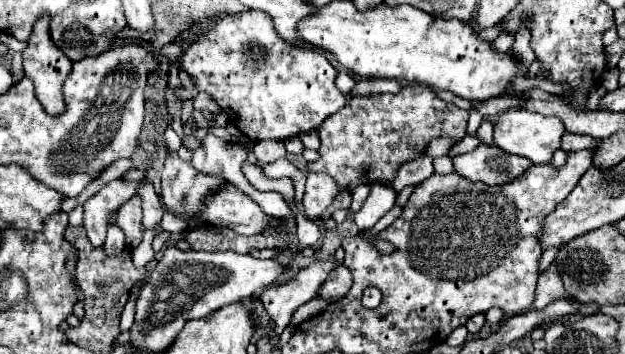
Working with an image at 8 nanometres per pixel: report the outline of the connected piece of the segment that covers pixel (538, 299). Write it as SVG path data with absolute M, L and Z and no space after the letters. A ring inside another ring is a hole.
M551 265L543 275L539 275L533 305L535 305L535 309L541 309L541 307L545 307L547 303L551 303L559 297L569 297L569 295L563 291L563 283L559 279L555 265Z

